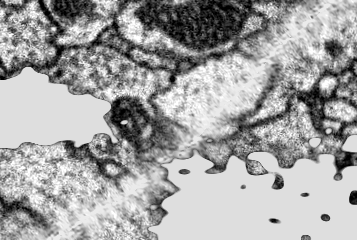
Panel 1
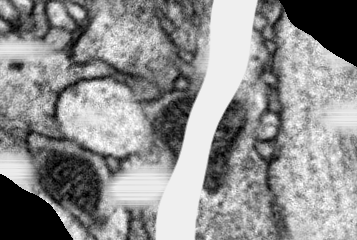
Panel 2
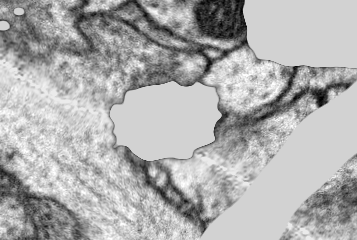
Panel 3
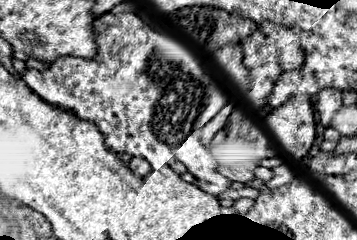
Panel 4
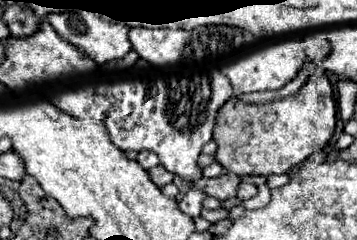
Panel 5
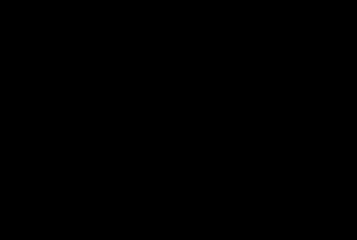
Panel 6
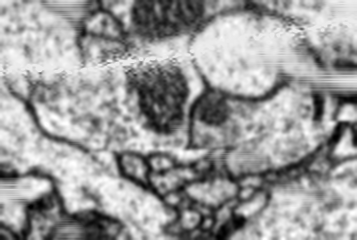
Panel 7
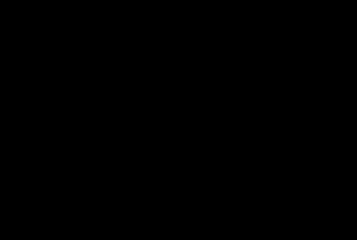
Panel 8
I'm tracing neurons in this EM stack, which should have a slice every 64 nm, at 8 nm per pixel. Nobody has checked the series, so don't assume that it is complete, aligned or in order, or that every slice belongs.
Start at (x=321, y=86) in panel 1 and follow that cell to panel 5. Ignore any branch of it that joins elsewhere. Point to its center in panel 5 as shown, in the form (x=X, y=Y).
(x=348, y=91)

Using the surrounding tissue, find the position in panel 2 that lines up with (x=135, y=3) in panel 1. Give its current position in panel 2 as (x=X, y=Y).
(x=98, y=238)

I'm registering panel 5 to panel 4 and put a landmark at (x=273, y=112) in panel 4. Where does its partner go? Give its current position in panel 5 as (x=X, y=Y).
(x=295, y=92)

